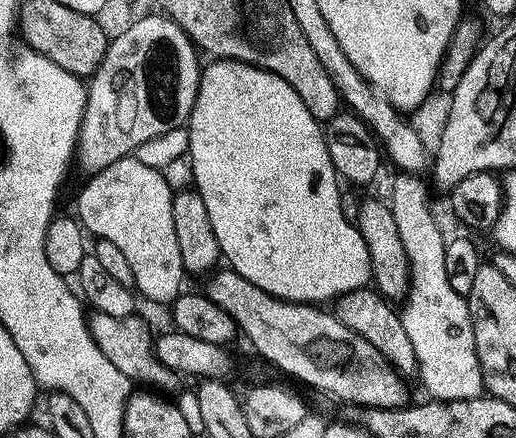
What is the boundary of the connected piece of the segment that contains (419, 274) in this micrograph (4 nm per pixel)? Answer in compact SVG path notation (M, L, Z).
M402 175L396 180L392 189L390 206L399 224L400 239L404 243L404 251L410 260L410 292L404 301L400 316L404 323L404 331L408 331L408 339L412 339L412 347L416 349L420 381L426 384L429 395L435 402L474 400L483 396L482 368L476 355L476 335L474 324L470 318L470 302L467 298L456 295L448 284L448 271L444 271L444 255L448 244L447 238L442 238L442 229L434 222L434 217L428 203L429 184L423 178L414 175Z

